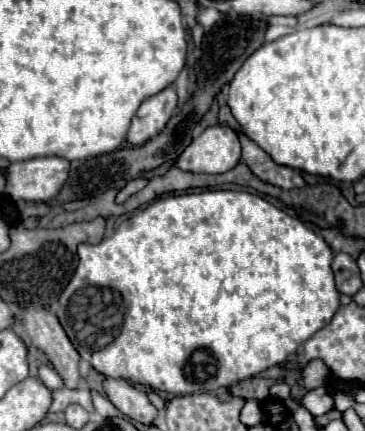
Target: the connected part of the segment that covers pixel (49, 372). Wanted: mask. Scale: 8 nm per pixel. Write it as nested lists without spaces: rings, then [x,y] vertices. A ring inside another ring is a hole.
[[[41,366],[41,368],[39,368],[39,376],[41,376],[41,380],[45,382],[45,386],[51,388],[51,390],[65,386],[63,378],[57,374],[57,370],[55,370],[53,366]]]

